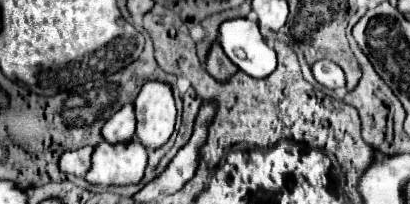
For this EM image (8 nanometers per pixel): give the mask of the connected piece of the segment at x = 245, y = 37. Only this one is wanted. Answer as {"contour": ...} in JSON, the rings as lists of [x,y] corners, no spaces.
{"contour":[[[224,21],[218,41],[228,59],[250,77],[266,77],[276,69],[276,53],[266,45],[256,21]]]}

